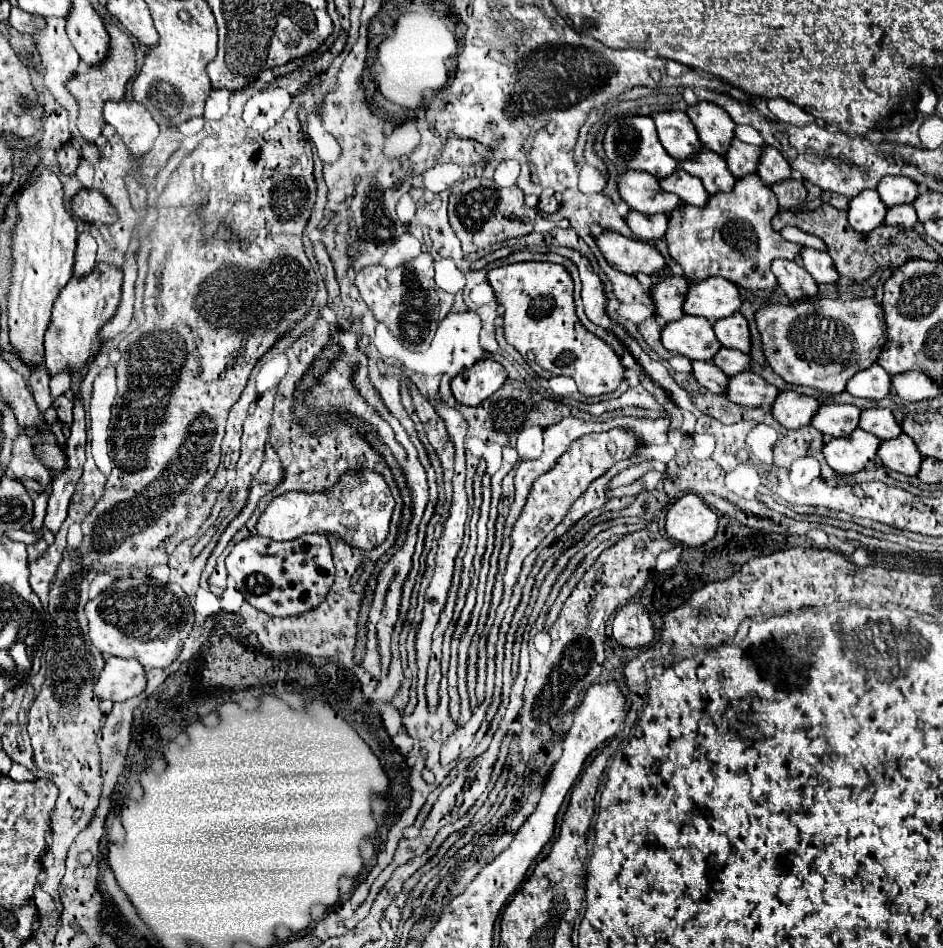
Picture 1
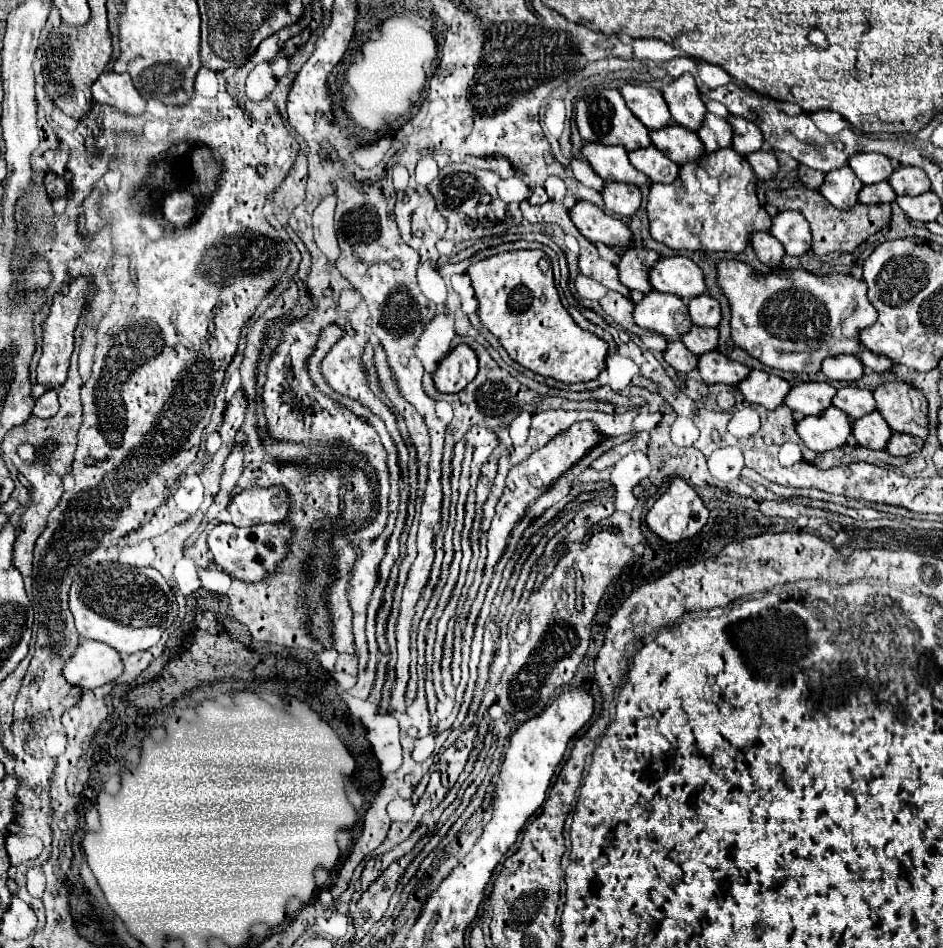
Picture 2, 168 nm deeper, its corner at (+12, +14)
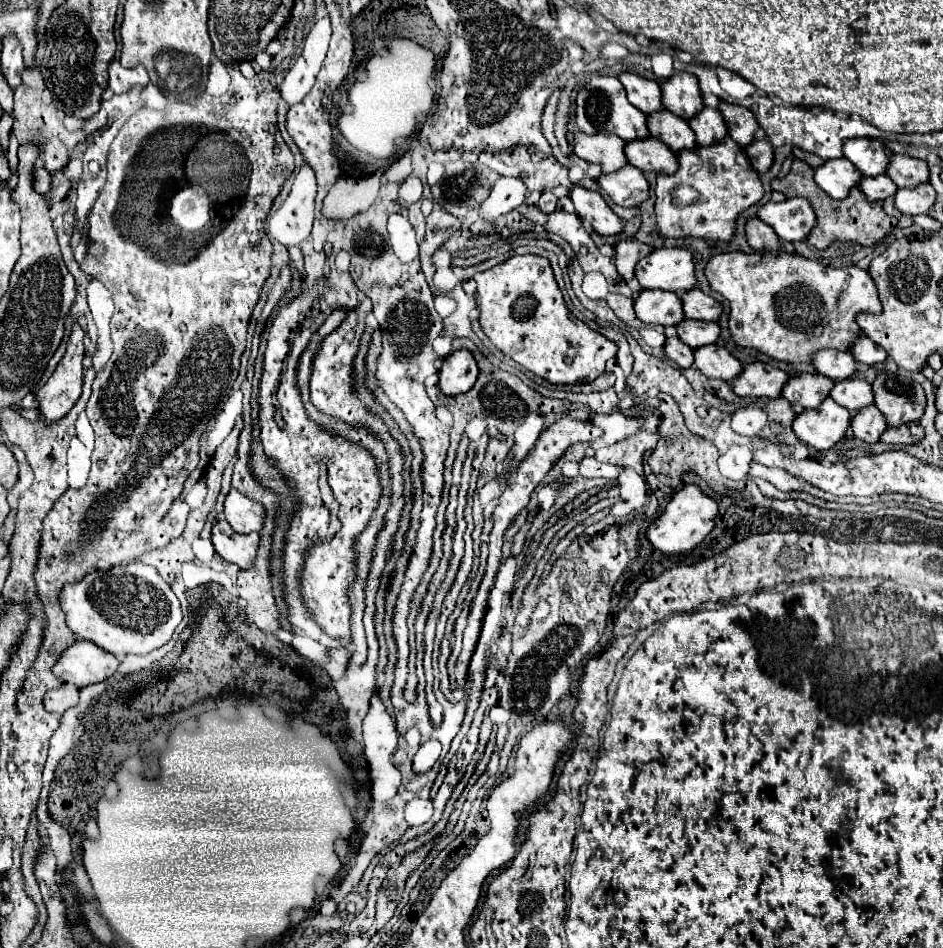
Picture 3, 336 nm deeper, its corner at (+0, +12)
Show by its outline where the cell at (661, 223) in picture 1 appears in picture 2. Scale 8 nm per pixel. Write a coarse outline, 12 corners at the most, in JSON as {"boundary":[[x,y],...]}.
{"boundary":[[609,181],[603,195],[611,213],[631,217],[641,205],[639,189]]}

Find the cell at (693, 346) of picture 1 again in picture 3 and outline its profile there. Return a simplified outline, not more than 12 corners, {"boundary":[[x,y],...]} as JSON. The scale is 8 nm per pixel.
{"boundary":[[643,289],[635,313],[649,325],[685,321],[681,299],[661,289]]}

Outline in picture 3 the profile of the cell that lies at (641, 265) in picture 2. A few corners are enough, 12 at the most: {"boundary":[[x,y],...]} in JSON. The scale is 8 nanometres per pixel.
{"boundary":[[637,239],[615,245],[617,271],[625,281],[635,279],[635,265],[653,247]]}

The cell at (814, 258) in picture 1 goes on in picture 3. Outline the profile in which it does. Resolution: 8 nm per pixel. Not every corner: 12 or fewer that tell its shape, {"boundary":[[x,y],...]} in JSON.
{"boundary":[[801,197],[765,203],[759,219],[783,241],[807,241],[817,223]]}

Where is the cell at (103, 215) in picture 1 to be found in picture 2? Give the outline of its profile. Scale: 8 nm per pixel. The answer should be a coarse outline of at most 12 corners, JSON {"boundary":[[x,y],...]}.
{"boundary":[[45,173],[47,195],[51,199],[67,195],[67,183],[61,177]]}

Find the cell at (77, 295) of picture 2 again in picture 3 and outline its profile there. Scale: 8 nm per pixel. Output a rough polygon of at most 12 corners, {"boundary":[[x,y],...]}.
{"boundary":[[79,323],[49,381],[35,393],[47,423],[81,395],[85,331]]}

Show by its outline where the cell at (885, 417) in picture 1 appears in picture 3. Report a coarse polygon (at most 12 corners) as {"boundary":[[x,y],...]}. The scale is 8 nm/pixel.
{"boundary":[[867,381],[835,383],[831,399],[849,413],[873,405]]}

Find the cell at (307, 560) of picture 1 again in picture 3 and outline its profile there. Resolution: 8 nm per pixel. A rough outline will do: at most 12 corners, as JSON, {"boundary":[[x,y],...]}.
{"boundary":[[225,519],[211,531],[215,551],[241,569],[255,563],[259,533],[235,533]]}

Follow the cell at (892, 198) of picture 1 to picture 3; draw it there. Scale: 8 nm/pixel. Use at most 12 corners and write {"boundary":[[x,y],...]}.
{"boundary":[[847,139],[843,153],[865,177],[891,161],[879,139]]}

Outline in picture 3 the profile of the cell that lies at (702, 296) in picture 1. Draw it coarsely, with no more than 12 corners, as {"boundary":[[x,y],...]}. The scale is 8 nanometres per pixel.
{"boundary":[[655,249],[635,275],[645,289],[697,287],[687,249]]}

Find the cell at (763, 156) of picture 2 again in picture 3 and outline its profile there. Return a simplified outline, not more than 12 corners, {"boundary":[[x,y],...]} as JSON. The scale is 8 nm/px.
{"boundary":[[767,139],[751,143],[745,153],[755,171],[773,165],[773,147]]}

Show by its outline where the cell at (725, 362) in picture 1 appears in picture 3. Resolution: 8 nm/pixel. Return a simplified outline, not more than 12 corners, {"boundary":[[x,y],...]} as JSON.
{"boundary":[[681,321],[675,329],[691,349],[713,345],[717,323]]}

